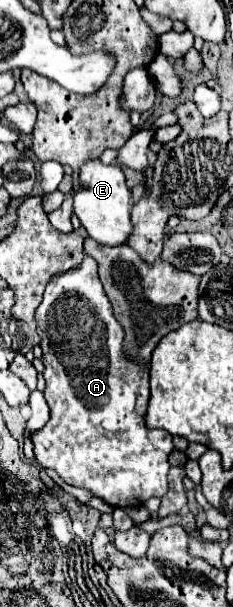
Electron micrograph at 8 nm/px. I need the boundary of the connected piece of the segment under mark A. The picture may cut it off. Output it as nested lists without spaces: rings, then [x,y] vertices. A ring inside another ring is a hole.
[[[85,257],[79,267],[55,275],[47,283],[35,321],[45,363],[43,377],[47,387],[43,393],[51,411],[47,425],[33,435],[33,451],[39,465],[55,471],[67,485],[91,491],[111,507],[141,507],[149,497],[163,497],[167,493],[169,453],[173,451],[171,435],[161,429],[145,429],[149,365],[135,365],[123,357],[123,329],[113,317],[93,257]]]

